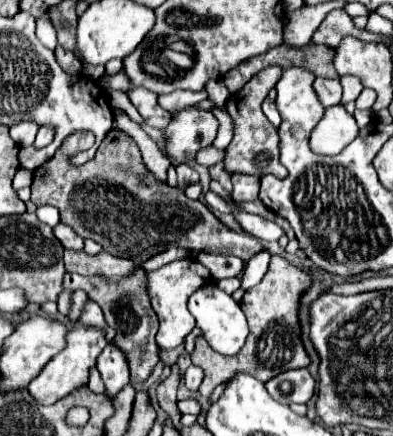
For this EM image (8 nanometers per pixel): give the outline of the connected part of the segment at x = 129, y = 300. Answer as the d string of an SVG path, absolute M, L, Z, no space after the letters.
M138 267L130 277L120 281L100 279L100 277L82 277L74 273L66 273L64 277L64 289L82 289L92 301L96 301L102 311L108 327L114 327L118 331L116 345L126 353L130 363L130 383L142 383L150 377L152 369L158 363L158 345L156 345L156 333L158 333L158 317L150 305L150 297L146 291L146 271Z

